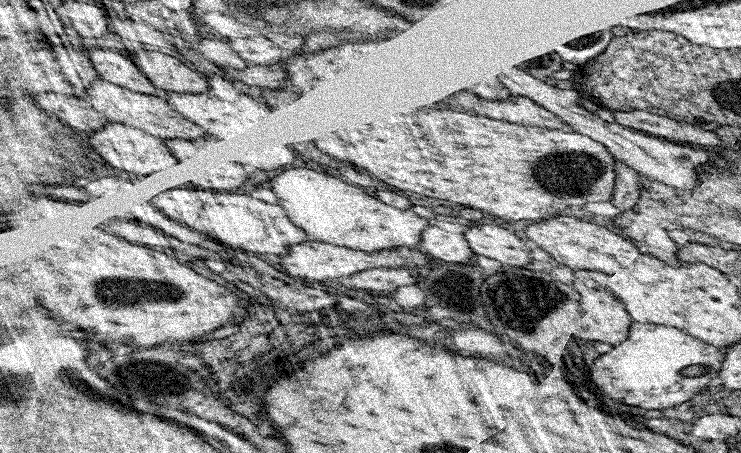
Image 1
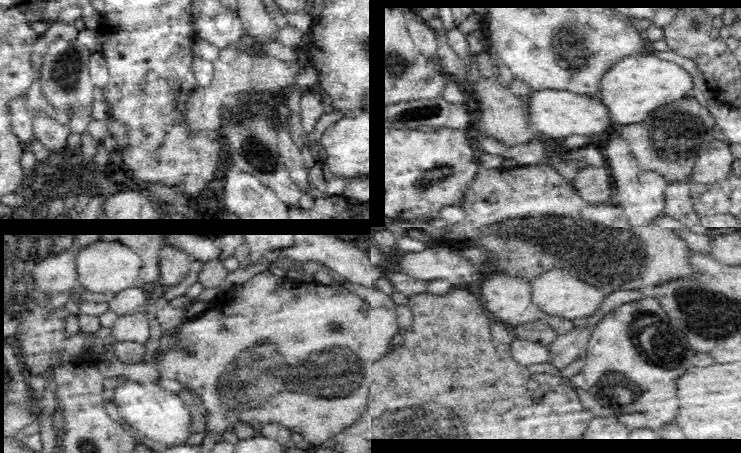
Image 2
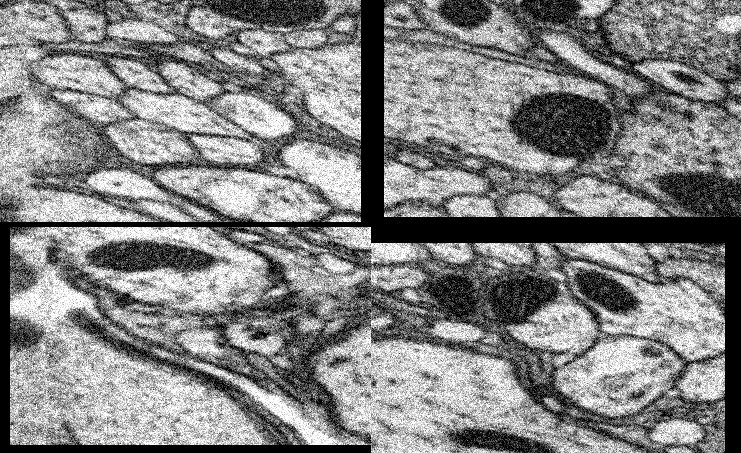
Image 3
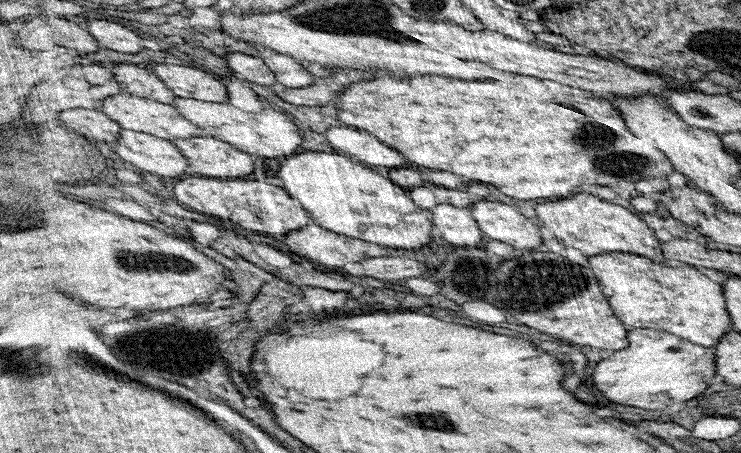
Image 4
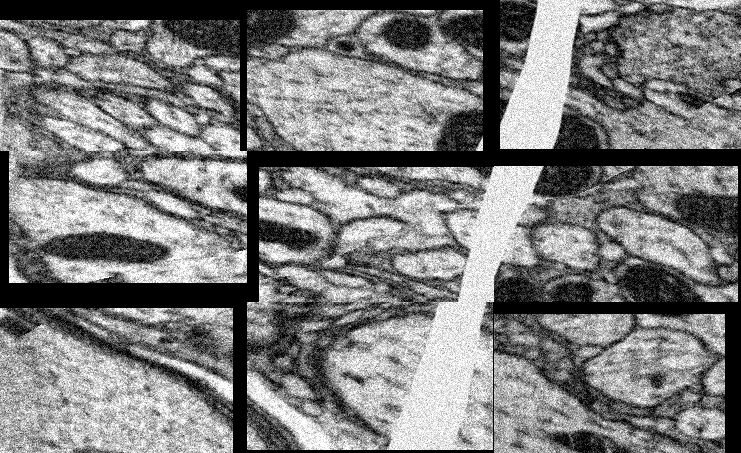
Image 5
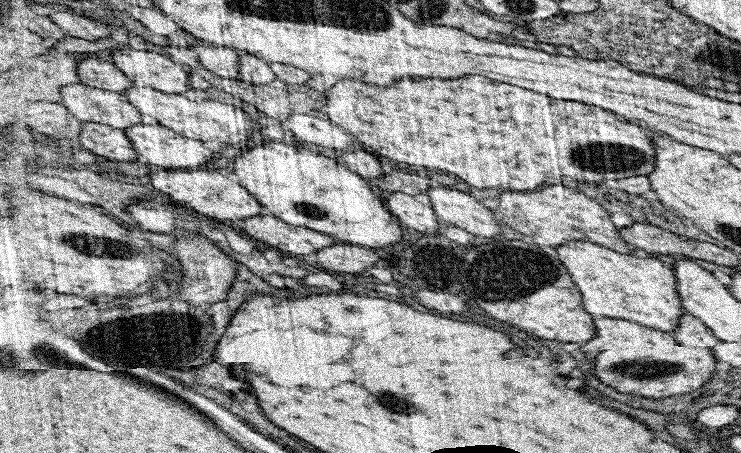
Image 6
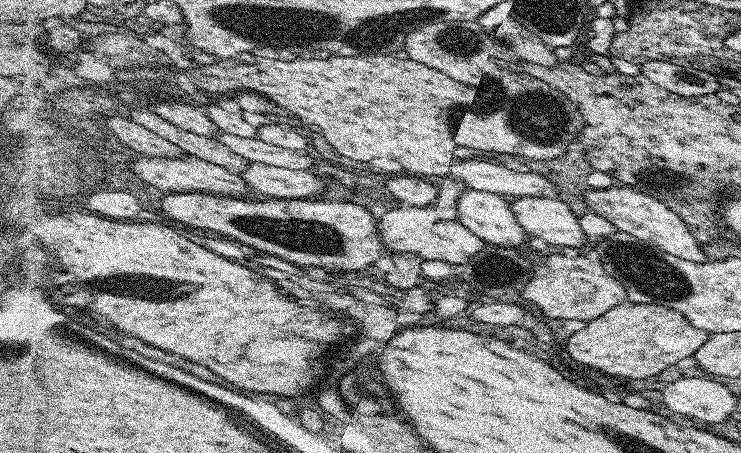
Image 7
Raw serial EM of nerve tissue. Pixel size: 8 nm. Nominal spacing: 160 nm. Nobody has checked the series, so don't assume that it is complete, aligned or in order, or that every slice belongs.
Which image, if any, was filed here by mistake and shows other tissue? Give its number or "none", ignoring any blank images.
2

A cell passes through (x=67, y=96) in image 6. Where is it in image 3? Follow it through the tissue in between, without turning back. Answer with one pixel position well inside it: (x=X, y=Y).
(x=177, y=111)

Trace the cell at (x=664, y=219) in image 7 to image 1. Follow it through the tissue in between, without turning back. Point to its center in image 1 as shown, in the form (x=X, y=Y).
(x=582, y=245)

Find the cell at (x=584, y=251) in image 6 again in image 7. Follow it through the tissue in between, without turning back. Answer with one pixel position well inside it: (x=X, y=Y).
(x=726, y=297)

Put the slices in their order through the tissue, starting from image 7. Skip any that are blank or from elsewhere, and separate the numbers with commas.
7, 5, 3, 1, 4, 6

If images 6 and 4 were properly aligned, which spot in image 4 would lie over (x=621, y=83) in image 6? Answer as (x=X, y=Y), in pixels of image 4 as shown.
(x=620, y=73)

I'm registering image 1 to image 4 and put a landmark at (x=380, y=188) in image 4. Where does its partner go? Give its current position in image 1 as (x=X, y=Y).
(x=358, y=206)

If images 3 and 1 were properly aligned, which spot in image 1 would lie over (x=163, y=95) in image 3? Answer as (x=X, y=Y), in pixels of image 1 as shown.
(x=156, y=98)

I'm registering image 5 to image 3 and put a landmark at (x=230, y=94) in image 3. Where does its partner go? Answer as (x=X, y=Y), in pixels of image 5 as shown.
(x=198, y=121)

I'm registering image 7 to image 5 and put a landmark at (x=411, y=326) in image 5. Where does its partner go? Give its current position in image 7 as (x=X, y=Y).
(x=425, y=327)

